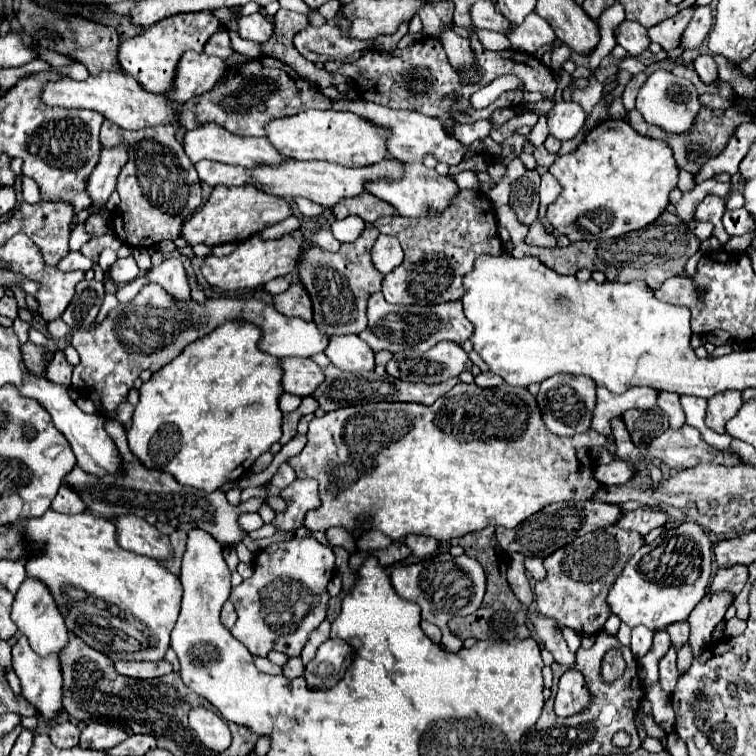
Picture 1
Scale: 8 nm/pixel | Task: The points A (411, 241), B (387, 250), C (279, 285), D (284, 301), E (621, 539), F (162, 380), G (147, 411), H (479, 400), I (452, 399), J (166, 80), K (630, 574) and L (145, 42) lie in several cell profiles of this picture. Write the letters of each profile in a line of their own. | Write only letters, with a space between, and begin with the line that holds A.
A
B
C
D
E
F G
H I
J L
K

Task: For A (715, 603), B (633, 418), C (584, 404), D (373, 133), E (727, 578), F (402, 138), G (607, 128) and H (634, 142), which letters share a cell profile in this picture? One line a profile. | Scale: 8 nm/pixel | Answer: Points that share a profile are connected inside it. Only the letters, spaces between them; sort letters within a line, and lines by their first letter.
A
B
C
D
E
F
G H

